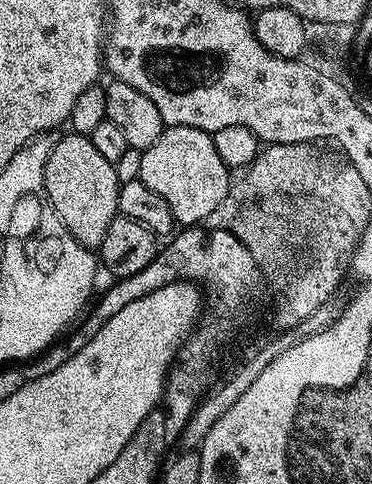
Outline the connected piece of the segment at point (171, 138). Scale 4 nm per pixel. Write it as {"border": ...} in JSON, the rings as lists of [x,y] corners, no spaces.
{"border":[[[167,126],[161,138],[157,138],[153,146],[142,149],[142,153],[138,179],[169,202],[176,225],[202,225],[228,199],[233,180],[227,177],[228,166],[221,162],[221,154],[217,154],[217,146],[213,146],[212,133],[189,126]]]}

